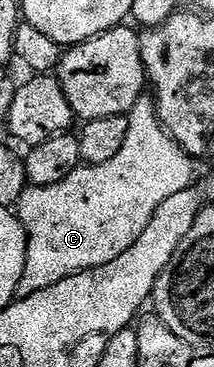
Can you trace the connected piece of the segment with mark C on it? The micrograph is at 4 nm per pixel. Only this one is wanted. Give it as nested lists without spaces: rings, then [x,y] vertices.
[[[143,94],[128,115],[128,138],[116,158],[80,166],[68,174],[64,182],[43,188],[28,186],[22,191],[16,205],[16,215],[26,231],[27,265],[24,266],[23,277],[16,288],[17,299],[23,300],[40,290],[48,290],[48,286],[56,286],[56,282],[64,282],[64,278],[72,278],[84,270],[116,262],[116,258],[120,258],[120,254],[128,251],[136,238],[144,234],[160,202],[172,198],[172,194],[180,194],[180,190],[188,190],[196,183],[195,157],[189,156],[162,127],[158,120],[158,105],[154,100]]]

